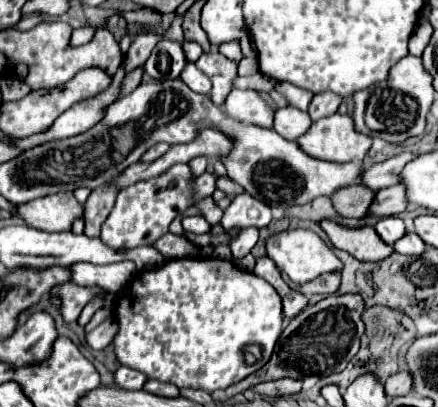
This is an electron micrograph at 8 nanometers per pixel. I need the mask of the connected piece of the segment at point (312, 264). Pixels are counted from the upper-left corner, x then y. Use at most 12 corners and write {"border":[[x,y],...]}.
{"border":[[312,230],[268,238],[270,260],[296,284],[342,272]]}

